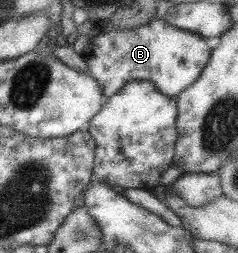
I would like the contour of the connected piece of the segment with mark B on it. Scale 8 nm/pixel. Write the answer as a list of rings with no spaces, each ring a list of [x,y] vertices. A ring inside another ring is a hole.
[[[152,18],[134,29],[100,32],[90,40],[80,55],[86,62],[87,73],[98,84],[105,100],[125,83],[134,80],[149,81],[165,96],[177,96],[178,92],[194,83],[206,65],[210,52],[206,41],[194,32]]]

